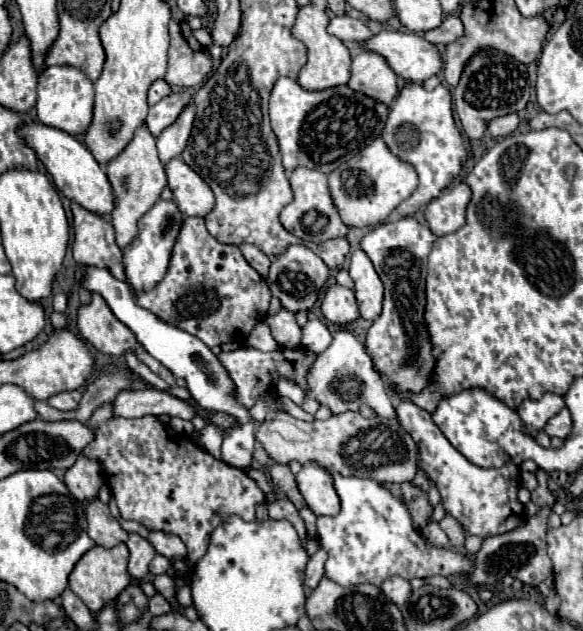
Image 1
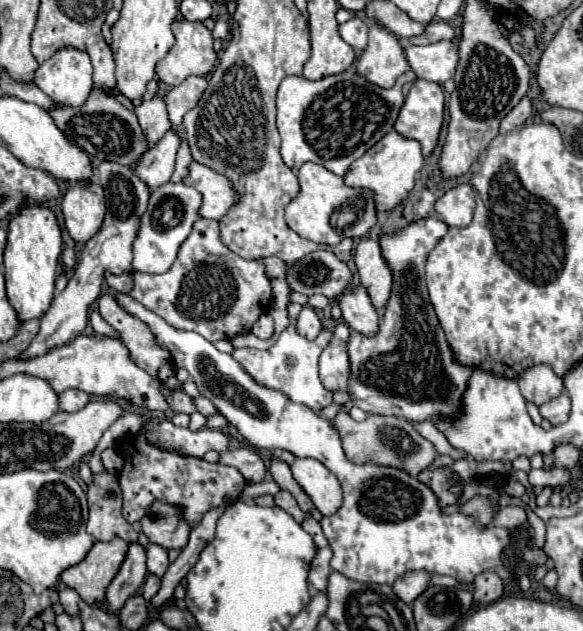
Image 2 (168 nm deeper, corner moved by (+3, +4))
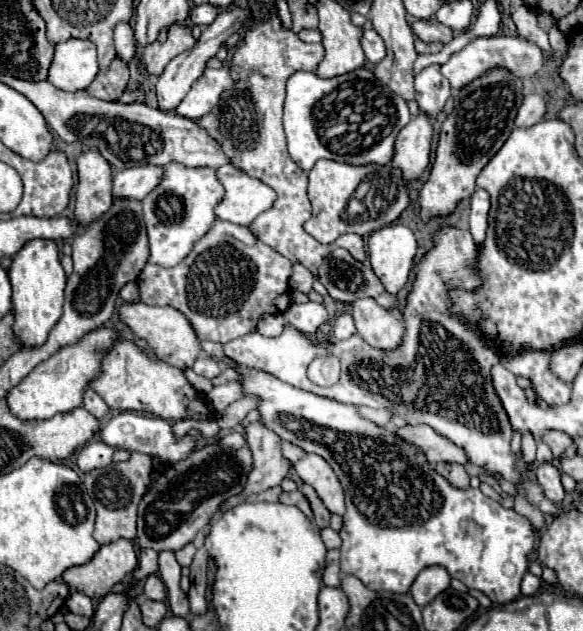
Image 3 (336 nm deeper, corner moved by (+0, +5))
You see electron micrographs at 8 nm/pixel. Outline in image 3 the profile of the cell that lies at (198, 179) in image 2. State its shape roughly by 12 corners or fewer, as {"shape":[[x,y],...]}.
{"shape":[[219,166],[225,188],[215,216],[247,226],[275,202],[275,190]]}

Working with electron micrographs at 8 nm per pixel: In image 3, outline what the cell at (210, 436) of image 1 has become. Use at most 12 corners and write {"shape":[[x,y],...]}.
{"shape":[[201,446],[137,510],[141,548],[179,550],[241,492],[247,446]]}

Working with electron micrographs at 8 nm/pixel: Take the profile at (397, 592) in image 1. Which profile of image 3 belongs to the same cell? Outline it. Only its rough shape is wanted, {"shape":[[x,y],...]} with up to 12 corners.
{"shape":[[441,566],[419,572],[409,594],[419,606],[429,604],[449,586]]}

